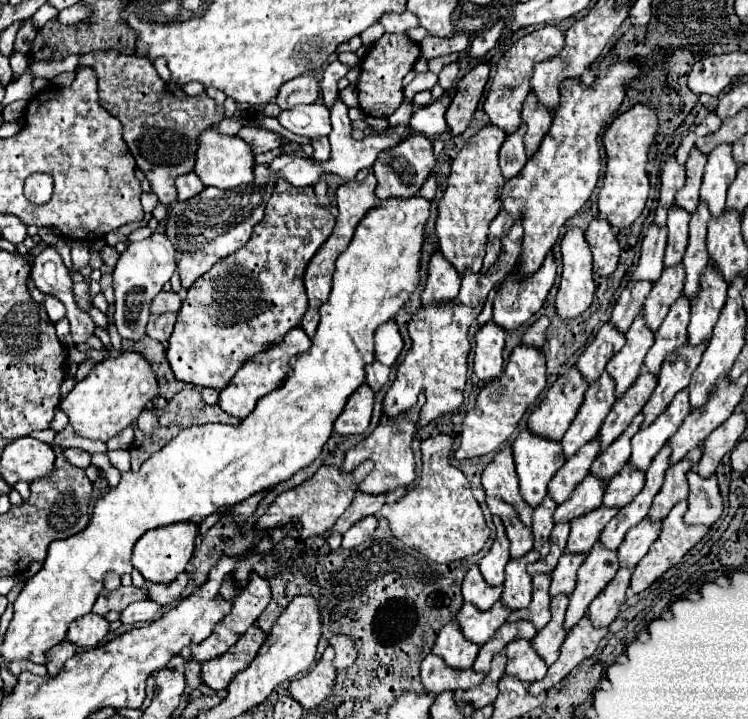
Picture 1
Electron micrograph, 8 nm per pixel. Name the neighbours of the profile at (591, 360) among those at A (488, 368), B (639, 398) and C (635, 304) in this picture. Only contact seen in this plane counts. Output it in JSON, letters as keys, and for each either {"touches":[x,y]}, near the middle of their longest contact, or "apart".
{"A":"apart","B":"apart","C":{"touches":[616,329]}}

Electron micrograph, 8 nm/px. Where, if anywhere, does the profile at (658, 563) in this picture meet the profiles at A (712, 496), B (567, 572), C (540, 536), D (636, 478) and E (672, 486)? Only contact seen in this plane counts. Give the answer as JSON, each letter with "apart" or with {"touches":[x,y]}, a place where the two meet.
{"A":{"touches":[691,524]},"B":"apart","C":"apart","D":"apart","E":{"touches":[671,508]}}

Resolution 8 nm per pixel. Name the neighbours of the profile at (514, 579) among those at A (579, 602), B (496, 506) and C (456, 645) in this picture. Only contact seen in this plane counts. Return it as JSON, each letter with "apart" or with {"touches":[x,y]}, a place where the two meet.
{"A":"apart","B":{"touches":[521,556]},"C":"apart"}

